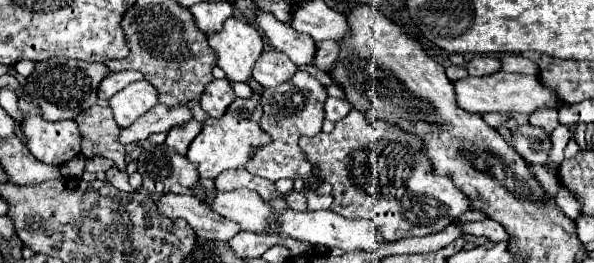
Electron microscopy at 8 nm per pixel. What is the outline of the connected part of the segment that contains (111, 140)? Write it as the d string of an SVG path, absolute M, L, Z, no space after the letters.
M92 105L76 117L80 133L82 133L82 155L84 157L106 157L118 165L118 169L126 169L126 145L118 141L118 133L122 127L114 121L110 107Z

